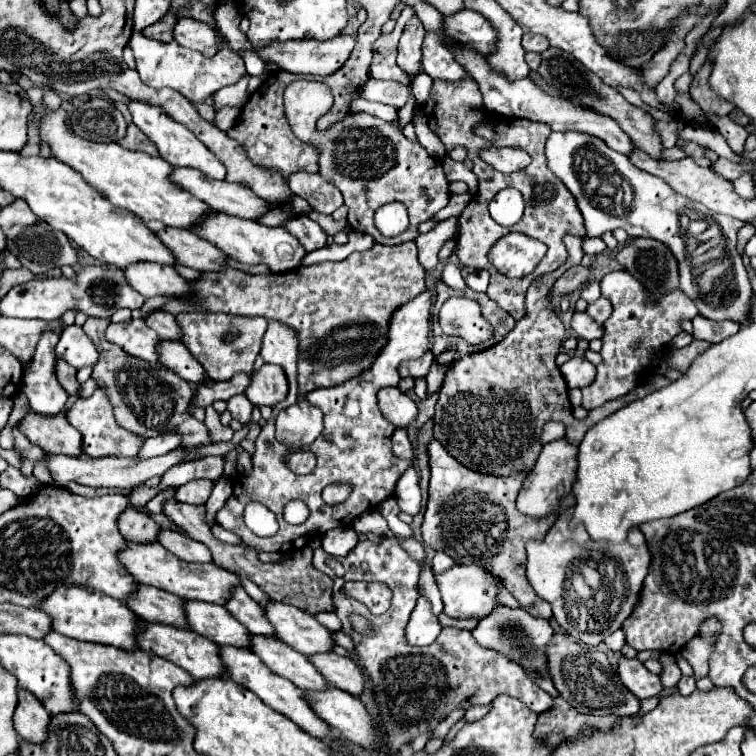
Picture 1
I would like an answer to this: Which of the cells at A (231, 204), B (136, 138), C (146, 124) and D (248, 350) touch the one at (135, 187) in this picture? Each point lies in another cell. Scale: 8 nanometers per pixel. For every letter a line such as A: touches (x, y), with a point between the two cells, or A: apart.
A: touches (188, 191)
B: touches (136, 150)
C: touches (166, 161)
D: apart

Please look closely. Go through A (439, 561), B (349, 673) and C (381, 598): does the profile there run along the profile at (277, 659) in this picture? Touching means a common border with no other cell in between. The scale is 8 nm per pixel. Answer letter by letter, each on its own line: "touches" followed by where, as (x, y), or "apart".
A: apart
B: touches (317, 670)
C: apart

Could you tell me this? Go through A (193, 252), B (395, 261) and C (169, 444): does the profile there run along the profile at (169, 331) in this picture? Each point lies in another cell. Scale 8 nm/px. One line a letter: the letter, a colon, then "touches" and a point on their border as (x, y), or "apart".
A: apart
B: touches (160, 309)
C: apart

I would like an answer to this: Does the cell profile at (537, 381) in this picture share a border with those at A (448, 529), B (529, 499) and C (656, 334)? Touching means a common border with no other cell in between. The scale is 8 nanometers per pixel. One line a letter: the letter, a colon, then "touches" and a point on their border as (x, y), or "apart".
A: touches (473, 469)
B: touches (536, 460)
C: touches (615, 397)

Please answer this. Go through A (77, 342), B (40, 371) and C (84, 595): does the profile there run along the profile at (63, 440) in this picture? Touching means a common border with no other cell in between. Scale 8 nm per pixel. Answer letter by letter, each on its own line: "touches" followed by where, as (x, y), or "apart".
A: apart
B: touches (45, 415)
C: apart

